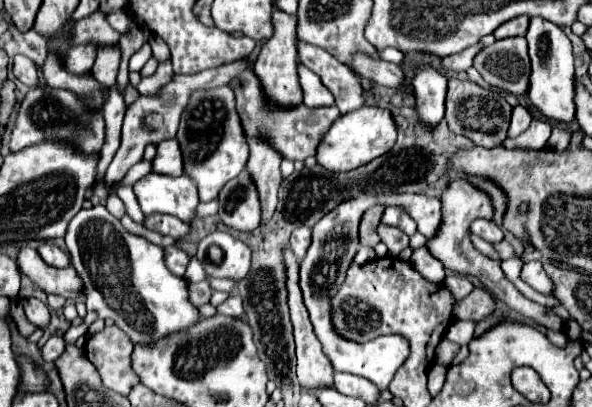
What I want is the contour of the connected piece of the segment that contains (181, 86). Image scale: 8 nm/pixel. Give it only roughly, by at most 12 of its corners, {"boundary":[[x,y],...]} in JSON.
{"boundary":[[223,64],[173,76],[125,112],[121,146],[105,172],[113,188],[147,144],[175,138],[197,88],[227,84],[247,68]]}

